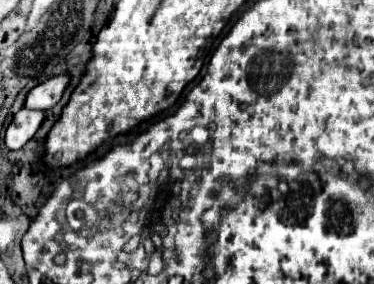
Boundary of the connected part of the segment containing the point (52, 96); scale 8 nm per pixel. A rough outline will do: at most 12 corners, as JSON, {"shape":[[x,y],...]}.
{"shape":[[68,73],[36,85],[26,107],[50,109],[70,85]]}

